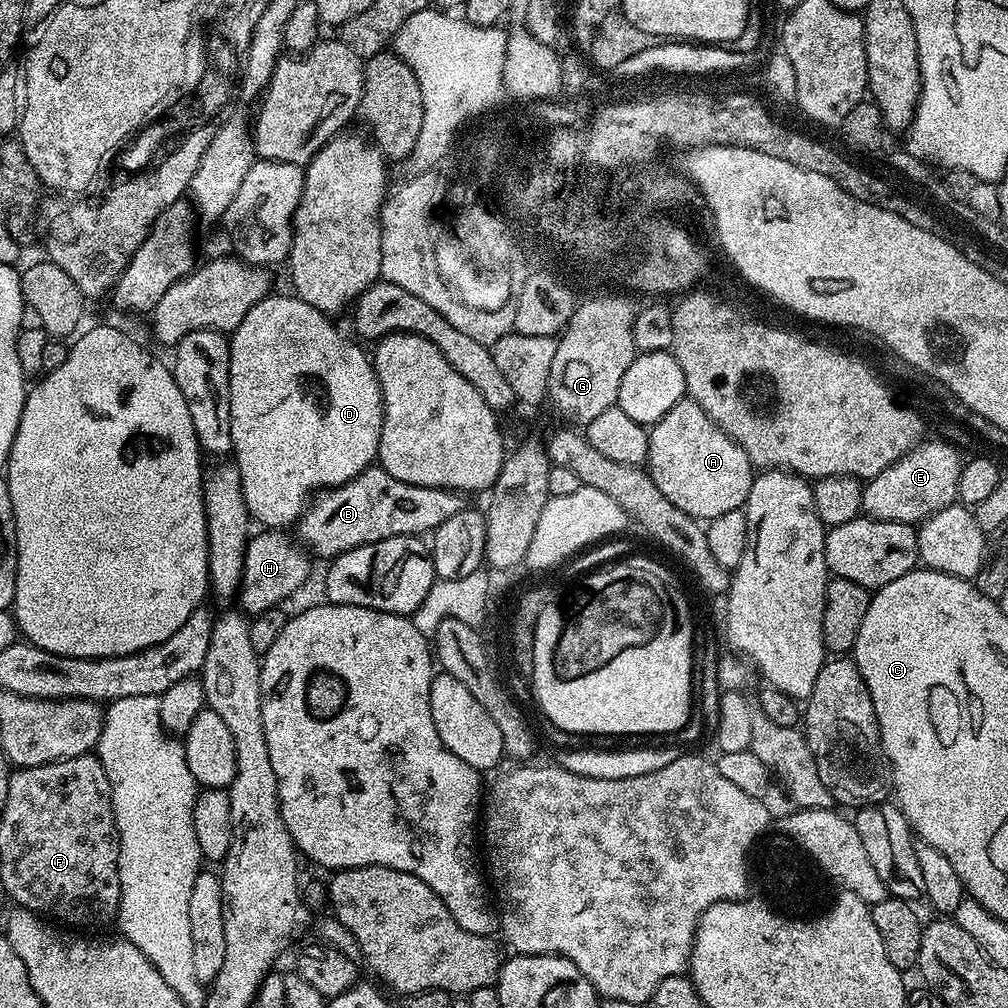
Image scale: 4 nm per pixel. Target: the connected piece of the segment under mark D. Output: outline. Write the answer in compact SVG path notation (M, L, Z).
M269 294L262 302L254 305L246 314L246 318L242 318L240 325L230 334L230 434L234 463L242 478L242 494L248 507L249 517L255 523L257 520L260 526L268 530L284 530L295 525L313 495L312 488L316 488L315 490L337 488L339 484L350 482L367 468L373 467L380 451L384 417L382 390L376 377L376 367L372 365L369 353L367 351L364 353L354 341L347 340L328 321L331 319L325 313L314 310L314 306L310 306L299 296L276 295Z

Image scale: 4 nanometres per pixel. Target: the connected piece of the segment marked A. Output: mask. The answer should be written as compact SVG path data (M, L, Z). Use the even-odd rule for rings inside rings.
M691 398L679 400L648 433L646 470L652 481L686 514L707 522L743 509L754 479L752 459Z

